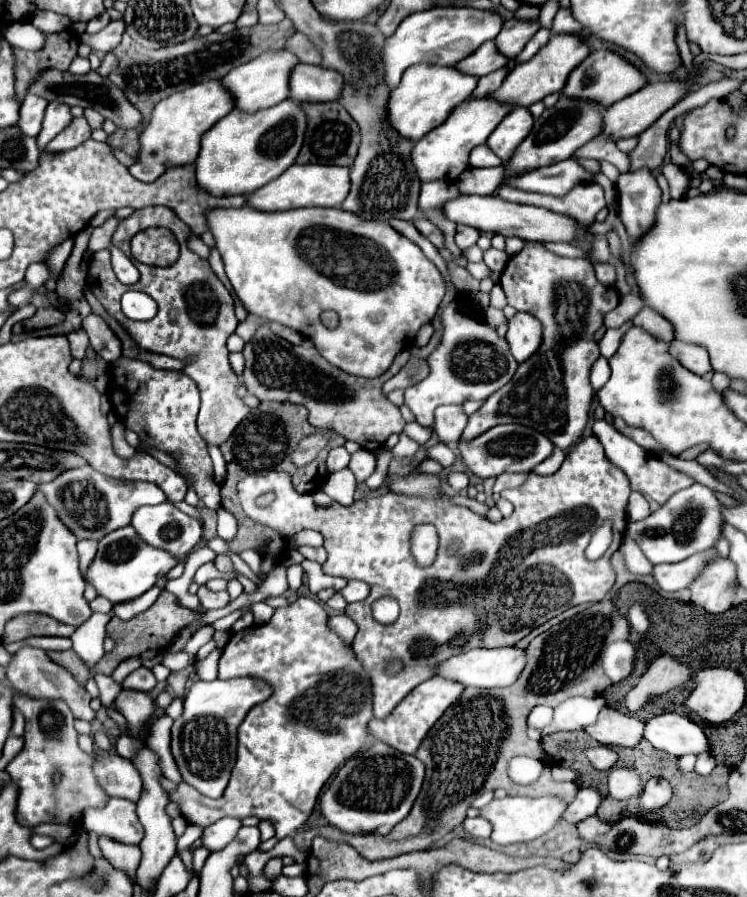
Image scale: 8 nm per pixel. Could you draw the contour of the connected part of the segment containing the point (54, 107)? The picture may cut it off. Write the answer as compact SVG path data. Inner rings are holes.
M49 103L47 111L45 111L45 119L43 119L43 127L41 133L37 135L37 147L39 151L43 151L47 147L47 141L51 141L59 129L63 129L63 125L67 125L67 121L71 121L71 113L67 105L59 105L59 103Z

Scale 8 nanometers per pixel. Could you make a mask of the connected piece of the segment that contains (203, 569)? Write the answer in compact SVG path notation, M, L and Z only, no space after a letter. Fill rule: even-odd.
M213 562L206 563L202 565L196 572L194 576L194 582L199 585L204 585L207 581L211 579L215 579L217 577L226 578L227 580L235 579L235 575L231 574L223 574L219 572Z

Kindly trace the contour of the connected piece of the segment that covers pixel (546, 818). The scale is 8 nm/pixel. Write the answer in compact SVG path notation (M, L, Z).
M503 797L503 799L493 799L487 803L483 809L479 809L479 815L485 817L491 827L491 841L497 845L509 845L509 843L521 843L521 841L533 841L547 831L553 829L553 825L561 819L561 813L567 805L557 799L557 797Z

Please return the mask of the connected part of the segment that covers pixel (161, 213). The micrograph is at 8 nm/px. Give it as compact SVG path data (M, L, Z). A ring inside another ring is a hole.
M143 207L133 211L127 219L121 219L113 237L111 245L117 245L125 255L131 257L129 251L129 241L139 229L147 227L167 227L173 231L181 245L181 255L179 259L169 265L169 267L149 267L143 263L137 263L137 269L141 273L141 279L135 285L123 285L115 277L111 269L111 251L101 249L89 257L89 267L87 267L87 289L93 291L93 295L99 299L99 303L107 309L111 317L115 317L119 323L123 323L129 331L129 335L139 343L139 347L161 353L161 355L171 355L175 359L185 361L187 357L195 355L193 363L187 363L183 367L183 373L187 373L201 391L201 411L197 419L197 431L199 435L207 441L207 445L223 445L235 427L249 415L249 407L239 399L237 395L237 385L239 379L233 373L229 363L227 351L227 339L231 333L235 333L239 321L235 317L235 307L229 291L223 287L223 283L215 277L215 273L209 267L209 261L201 259L197 253L189 251L187 241L193 237L189 225L183 225L183 221L171 213L167 207ZM125 291L143 291L149 297L155 299L159 311L153 319L149 321L133 321L127 319L121 313L121 295Z

